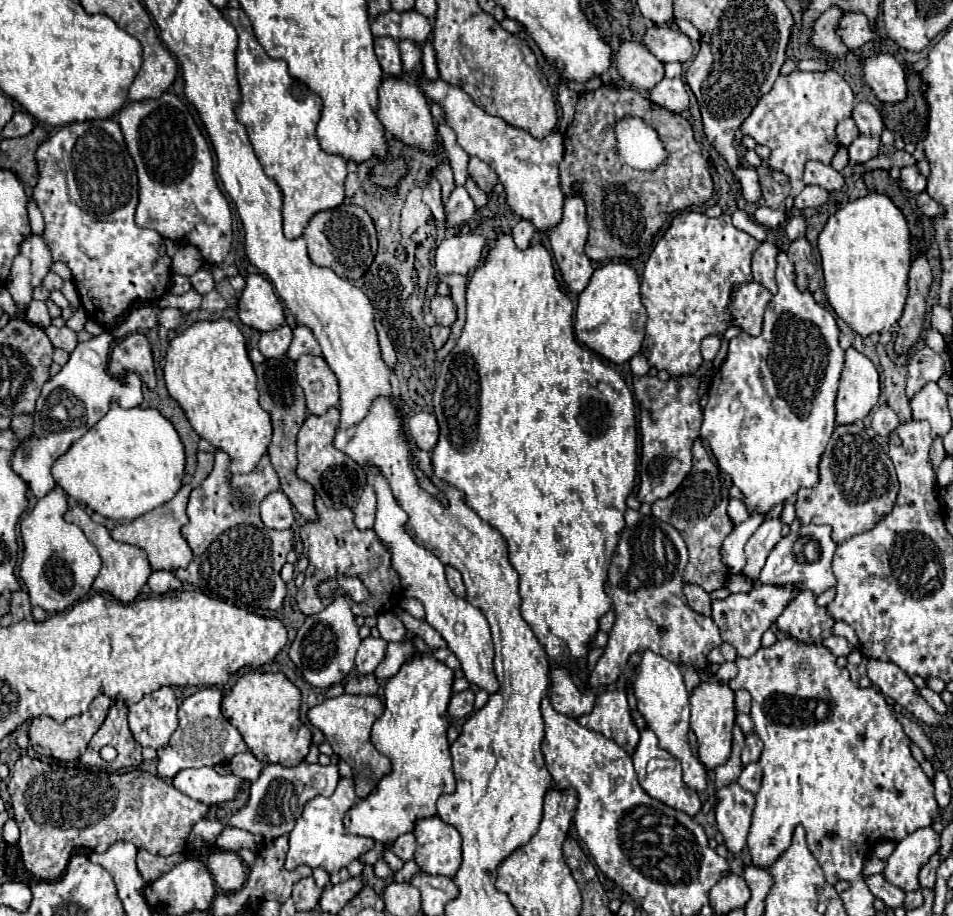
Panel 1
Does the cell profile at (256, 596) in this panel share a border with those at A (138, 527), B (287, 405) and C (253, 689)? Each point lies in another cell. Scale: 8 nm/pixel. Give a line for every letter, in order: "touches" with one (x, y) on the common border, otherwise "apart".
A: touches (187, 517)
B: touches (274, 469)
C: apart

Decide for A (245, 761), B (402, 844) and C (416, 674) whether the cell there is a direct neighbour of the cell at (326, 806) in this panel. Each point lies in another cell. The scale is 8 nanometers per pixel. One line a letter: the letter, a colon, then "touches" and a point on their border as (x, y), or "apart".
A: apart
B: apart
C: touches (345, 827)

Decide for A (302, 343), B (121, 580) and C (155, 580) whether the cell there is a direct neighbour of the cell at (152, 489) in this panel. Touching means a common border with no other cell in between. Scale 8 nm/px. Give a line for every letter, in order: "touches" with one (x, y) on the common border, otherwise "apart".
A: apart
B: touches (79, 504)
C: apart

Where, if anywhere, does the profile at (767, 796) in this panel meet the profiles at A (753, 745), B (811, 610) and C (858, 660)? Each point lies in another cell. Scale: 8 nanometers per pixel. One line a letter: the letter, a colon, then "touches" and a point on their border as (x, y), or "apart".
A: touches (761, 742)
B: touches (799, 641)
C: touches (854, 682)

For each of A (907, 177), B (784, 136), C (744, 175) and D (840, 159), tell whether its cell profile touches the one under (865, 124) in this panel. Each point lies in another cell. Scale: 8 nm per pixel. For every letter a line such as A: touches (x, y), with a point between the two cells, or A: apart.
A: apart
B: touches (853, 107)
C: apart
D: apart

